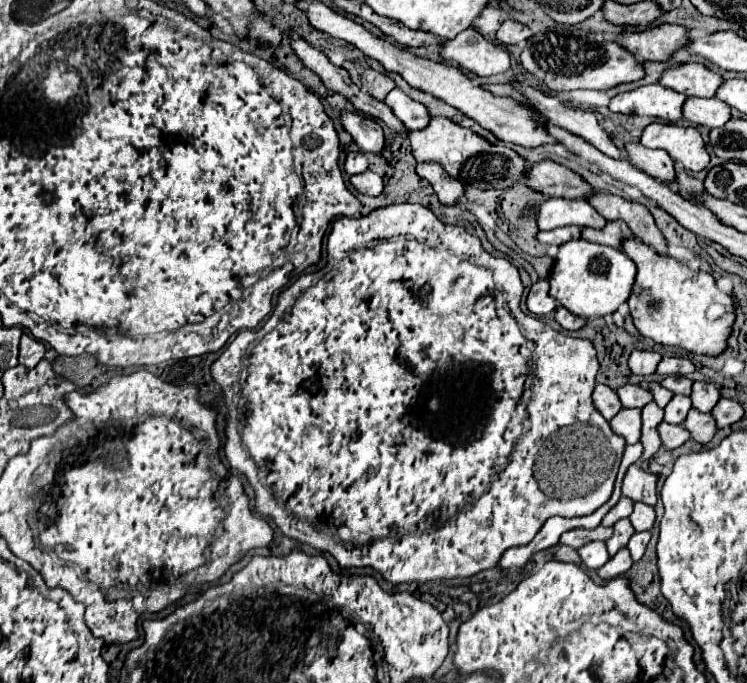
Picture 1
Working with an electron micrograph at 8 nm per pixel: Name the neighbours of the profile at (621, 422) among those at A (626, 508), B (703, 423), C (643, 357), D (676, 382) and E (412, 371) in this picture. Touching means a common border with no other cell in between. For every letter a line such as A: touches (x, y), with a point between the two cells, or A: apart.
A: apart
B: apart
C: apart
D: apart
E: touches (617, 433)

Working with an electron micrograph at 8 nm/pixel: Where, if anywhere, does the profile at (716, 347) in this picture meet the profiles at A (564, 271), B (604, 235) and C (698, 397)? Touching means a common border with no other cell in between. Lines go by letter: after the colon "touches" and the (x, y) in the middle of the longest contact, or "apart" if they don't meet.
A: touches (635, 274)
B: touches (624, 238)
C: apart

